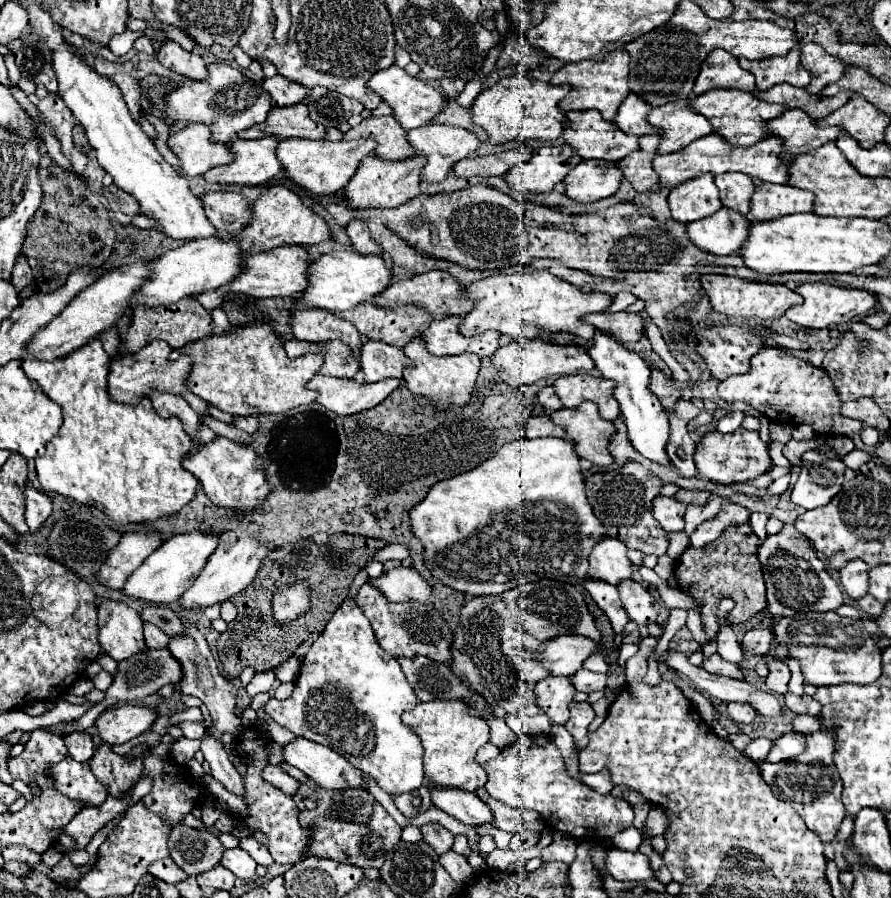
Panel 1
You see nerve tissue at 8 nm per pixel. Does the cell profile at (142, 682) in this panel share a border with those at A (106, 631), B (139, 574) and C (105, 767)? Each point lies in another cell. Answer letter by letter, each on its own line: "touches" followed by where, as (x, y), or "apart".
A: touches (133, 655)
B: apart
C: apart

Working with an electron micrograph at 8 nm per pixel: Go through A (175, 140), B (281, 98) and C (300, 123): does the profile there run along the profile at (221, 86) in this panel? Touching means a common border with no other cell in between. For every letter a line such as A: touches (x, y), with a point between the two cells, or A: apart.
A: touches (209, 133)
B: touches (266, 94)
C: touches (266, 116)

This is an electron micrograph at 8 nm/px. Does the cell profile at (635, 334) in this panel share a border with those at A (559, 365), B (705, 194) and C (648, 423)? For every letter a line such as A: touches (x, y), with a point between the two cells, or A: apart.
A: apart
B: apart
C: touches (610, 336)

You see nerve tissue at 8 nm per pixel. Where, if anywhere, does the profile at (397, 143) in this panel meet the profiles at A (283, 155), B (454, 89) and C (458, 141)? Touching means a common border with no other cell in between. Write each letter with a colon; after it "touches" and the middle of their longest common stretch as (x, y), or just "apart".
A: touches (362, 137)
B: apart
C: touches (409, 143)

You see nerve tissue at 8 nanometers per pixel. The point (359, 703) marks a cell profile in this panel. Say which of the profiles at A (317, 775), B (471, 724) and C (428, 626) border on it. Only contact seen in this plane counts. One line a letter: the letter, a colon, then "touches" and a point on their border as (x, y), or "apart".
A: touches (333, 751)
B: touches (417, 737)
C: touches (373, 630)

